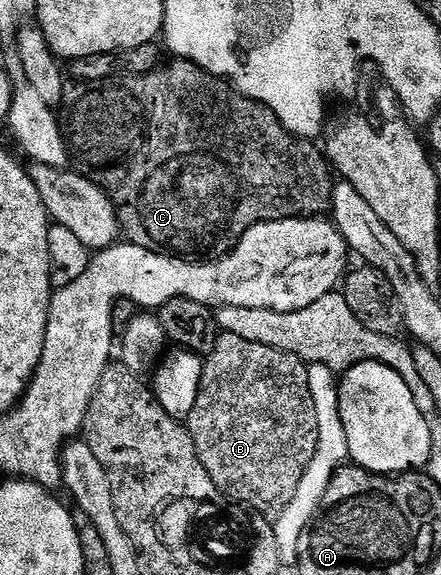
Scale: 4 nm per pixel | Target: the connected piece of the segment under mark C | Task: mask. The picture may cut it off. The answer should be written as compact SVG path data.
M175 57L170 61L171 67L160 66L147 75L111 78L97 83L84 82L80 86L80 91L66 92L65 102L61 108L63 143L67 147L70 166L87 179L92 179L99 188L107 192L119 218L122 238L126 242L141 245L141 249L155 251L158 255L170 255L177 259L192 261L210 261L228 255L241 241L243 234L253 229L253 225L282 219L323 217L330 212L333 171L324 152L320 148L318 151L314 142L300 139L298 135L290 135L285 125L281 125L281 121L264 103L242 95L227 80L210 75L208 71L187 59Z

